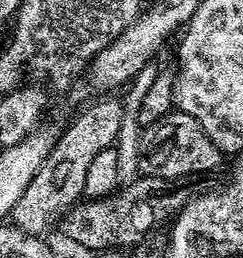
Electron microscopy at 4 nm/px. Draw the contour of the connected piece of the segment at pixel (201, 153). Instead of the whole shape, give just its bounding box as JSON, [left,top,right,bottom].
[139,110,219,182]

